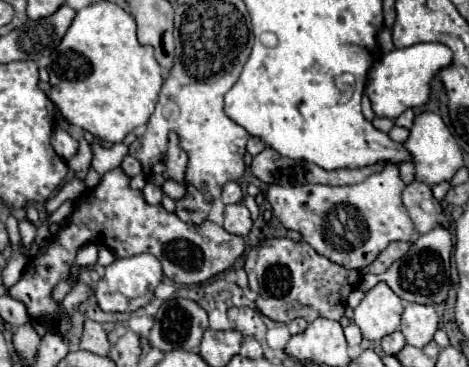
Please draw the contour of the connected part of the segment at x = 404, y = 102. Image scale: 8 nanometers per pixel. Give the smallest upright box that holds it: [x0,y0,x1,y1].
[366,43,452,119]

